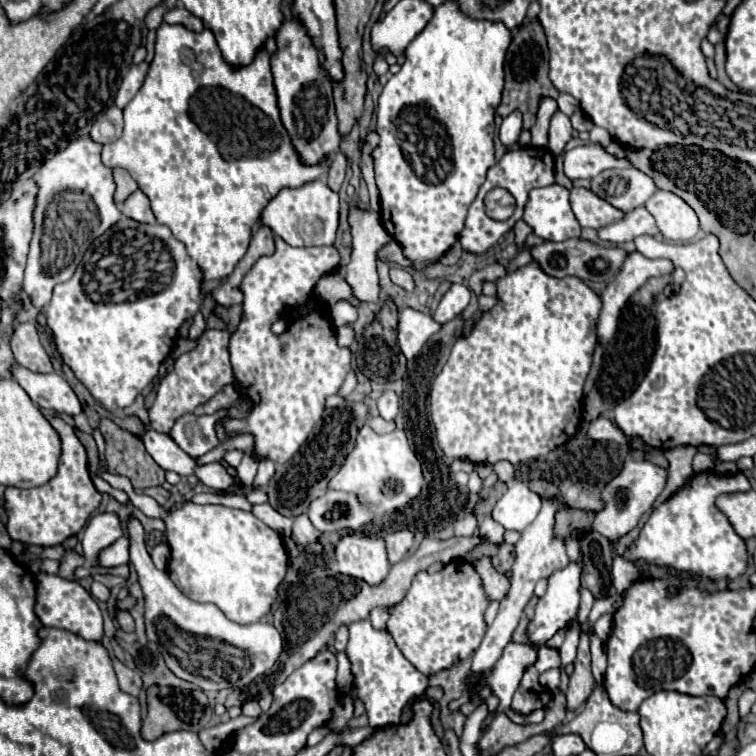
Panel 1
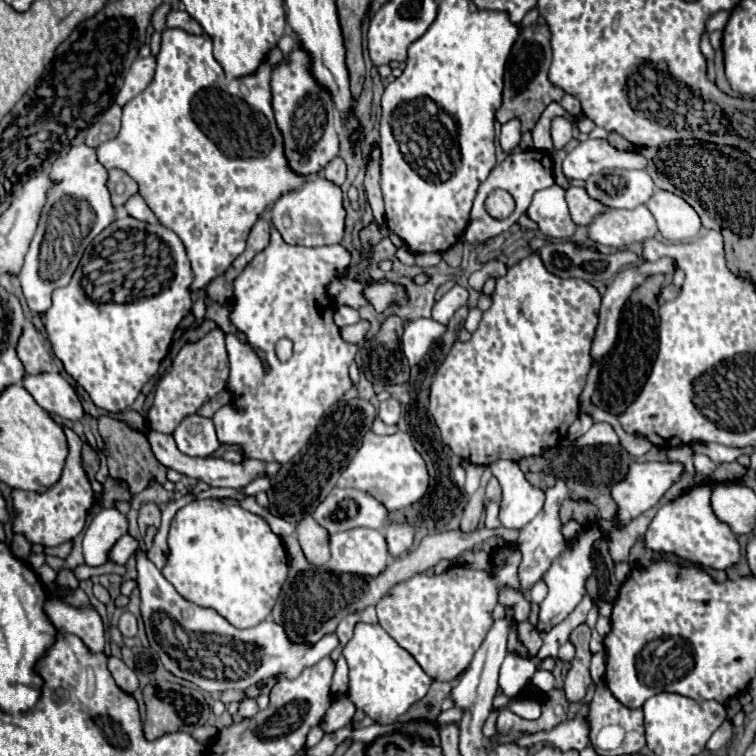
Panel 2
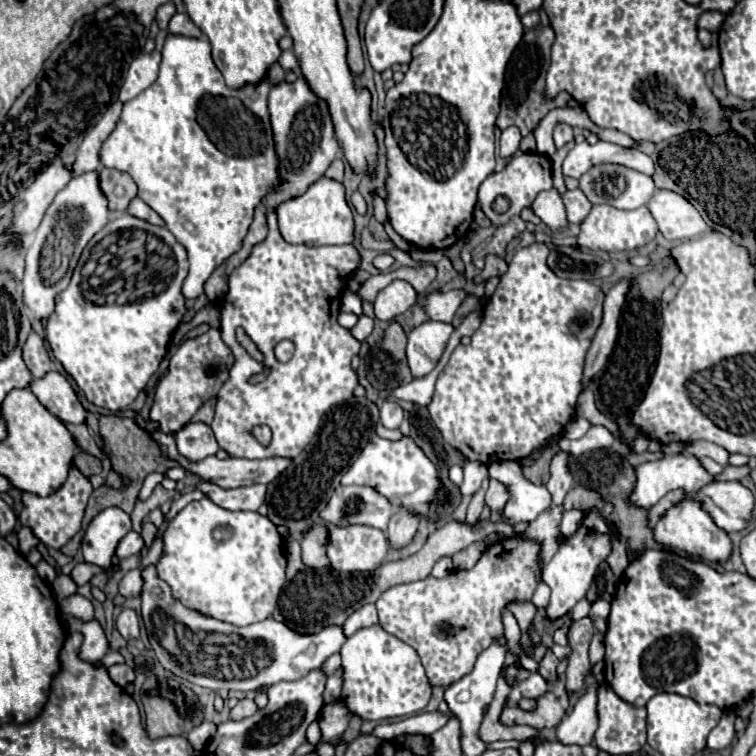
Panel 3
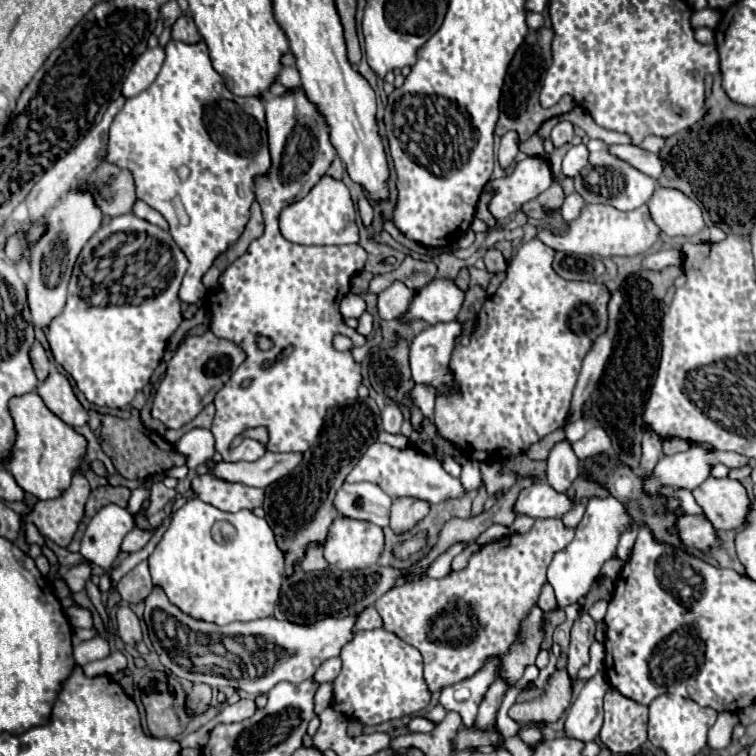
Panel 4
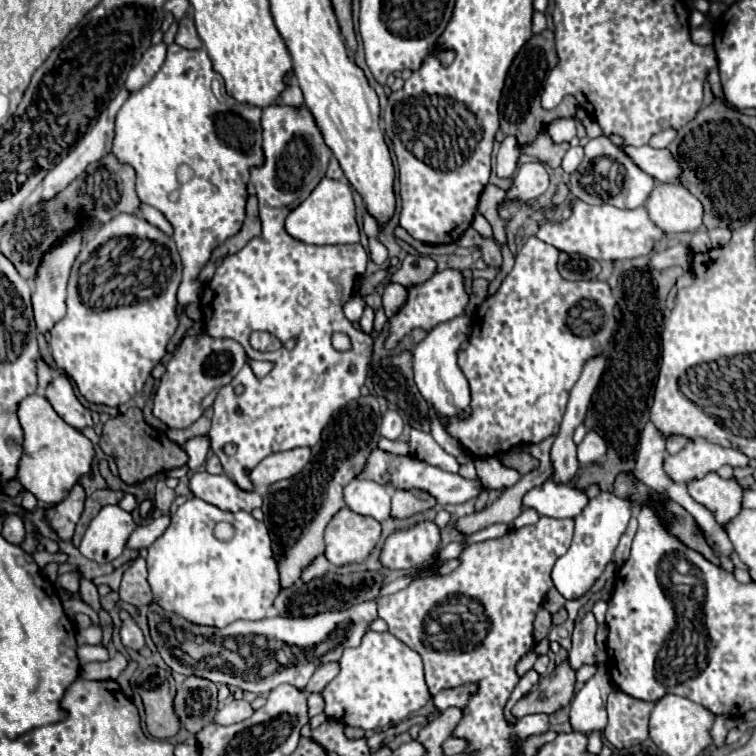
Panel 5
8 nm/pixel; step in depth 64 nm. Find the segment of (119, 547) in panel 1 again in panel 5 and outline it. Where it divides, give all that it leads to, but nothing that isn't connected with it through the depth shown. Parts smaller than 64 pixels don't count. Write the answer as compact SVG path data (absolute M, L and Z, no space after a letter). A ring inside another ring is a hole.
M158 516L158 518L154 518L150 524L138 526L138 528L130 534L130 538L128 538L128 542L126 542L126 548L132 548L132 550L148 548L148 546L166 530L168 524L170 524L170 518L168 518L168 516Z

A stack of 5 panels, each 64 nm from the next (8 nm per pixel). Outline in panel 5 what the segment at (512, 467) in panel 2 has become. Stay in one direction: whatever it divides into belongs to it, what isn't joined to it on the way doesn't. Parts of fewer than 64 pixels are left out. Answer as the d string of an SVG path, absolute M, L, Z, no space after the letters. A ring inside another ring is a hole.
M546 480L542 486L532 488L522 498L524 508L532 508L540 516L550 518L576 518L586 504L588 498L584 492L566 484L554 484L552 480Z

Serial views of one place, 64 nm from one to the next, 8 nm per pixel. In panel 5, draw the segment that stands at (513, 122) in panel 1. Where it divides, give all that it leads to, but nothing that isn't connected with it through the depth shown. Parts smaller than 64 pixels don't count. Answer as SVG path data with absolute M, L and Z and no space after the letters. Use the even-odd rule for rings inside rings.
M506 136L500 144L498 158L496 158L496 172L502 178L510 178L516 172L516 162L520 156L520 146L516 142L516 136Z

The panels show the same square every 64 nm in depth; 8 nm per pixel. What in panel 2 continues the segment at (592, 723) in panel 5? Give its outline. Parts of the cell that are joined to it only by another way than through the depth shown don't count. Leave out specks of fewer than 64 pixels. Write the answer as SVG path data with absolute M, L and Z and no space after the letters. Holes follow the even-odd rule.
M582 706L582 710L572 720L566 720L566 722L558 724L550 732L544 732L544 740L548 744L552 744L554 748L558 748L560 752L568 752L568 750L580 752L580 750L584 750L588 746L586 712L588 712L588 706Z

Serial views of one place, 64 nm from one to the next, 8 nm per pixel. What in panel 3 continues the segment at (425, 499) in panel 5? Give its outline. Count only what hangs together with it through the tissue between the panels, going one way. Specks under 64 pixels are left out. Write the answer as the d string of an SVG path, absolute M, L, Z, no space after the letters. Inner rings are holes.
M400 508L390 518L386 538L388 538L392 548L402 548L402 546L408 546L412 542L416 528L418 528L418 516L410 514L406 508Z

